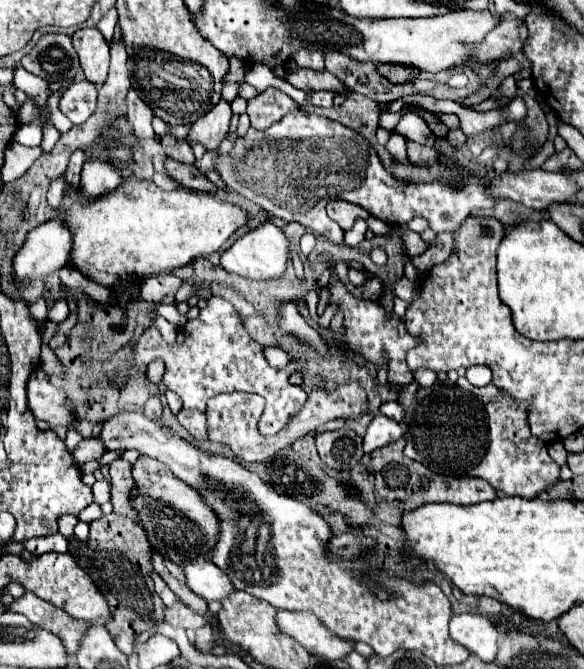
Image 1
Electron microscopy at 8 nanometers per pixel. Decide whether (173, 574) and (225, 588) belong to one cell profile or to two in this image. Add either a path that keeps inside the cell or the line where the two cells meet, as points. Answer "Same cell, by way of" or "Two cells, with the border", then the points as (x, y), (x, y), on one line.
Two cells, with the border (182, 566), (185, 574), (185, 585), (195, 595), (202, 597), (208, 602)

